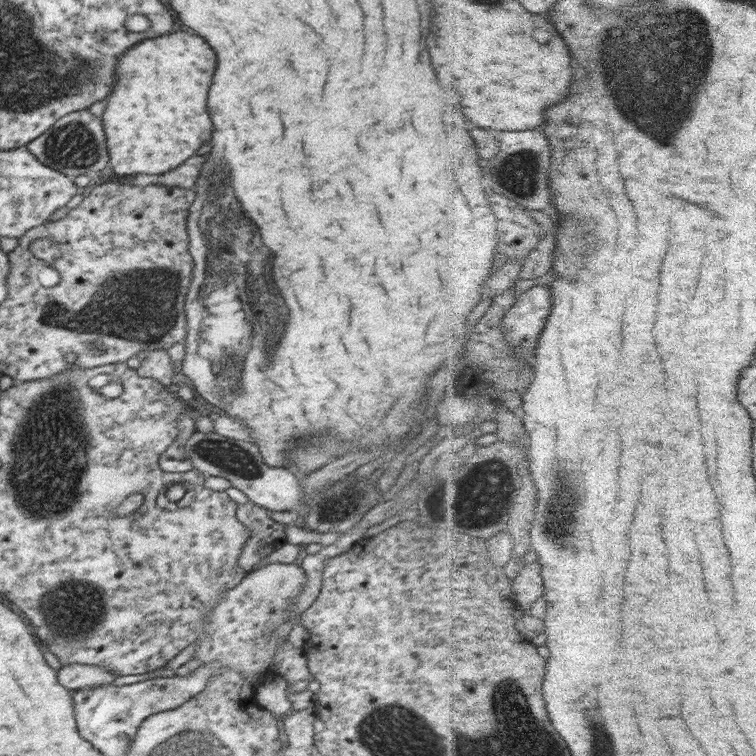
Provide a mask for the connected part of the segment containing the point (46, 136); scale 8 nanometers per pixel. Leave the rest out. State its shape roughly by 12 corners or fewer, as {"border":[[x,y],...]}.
{"border":[[63,116],[24,148],[70,178],[110,166],[102,119]]}

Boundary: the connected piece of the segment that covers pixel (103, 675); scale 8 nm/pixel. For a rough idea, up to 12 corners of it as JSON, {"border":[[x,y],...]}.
{"border":[[72,664],[57,672],[71,691],[110,685],[117,677],[106,668]]}

